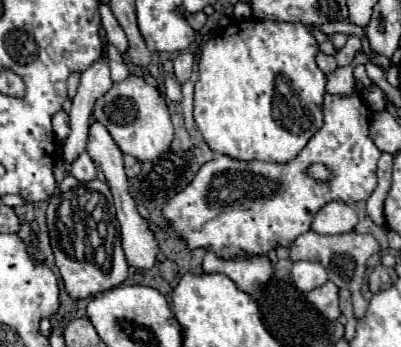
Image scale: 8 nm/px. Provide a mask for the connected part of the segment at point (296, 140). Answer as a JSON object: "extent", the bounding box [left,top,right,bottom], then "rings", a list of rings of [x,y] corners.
{"extent":[195,21,327,163],"rings":[[[237,21],[231,27],[223,31],[223,35],[209,39],[201,51],[199,51],[199,81],[195,83],[195,125],[199,133],[203,135],[205,143],[211,147],[211,151],[239,159],[239,161],[275,161],[275,163],[287,163],[297,157],[297,153],[309,143],[309,139],[321,129],[323,125],[323,95],[325,95],[325,85],[327,77],[325,73],[317,67],[315,57],[319,53],[319,43],[307,29],[307,25],[293,25],[293,23],[277,23],[277,21]]]}

